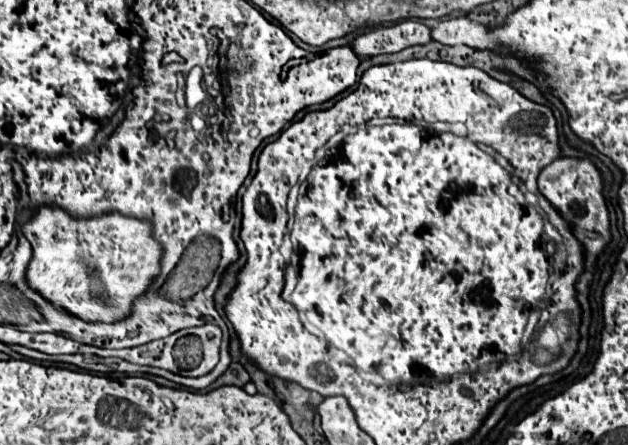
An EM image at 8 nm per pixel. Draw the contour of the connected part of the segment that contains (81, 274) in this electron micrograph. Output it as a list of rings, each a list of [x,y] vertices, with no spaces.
[[[42,207],[24,227],[34,255],[28,265],[28,283],[48,301],[84,321],[116,321],[130,313],[130,303],[146,291],[160,273],[160,245],[150,235],[150,225],[120,213],[108,213],[94,219],[72,219],[56,207]]]

